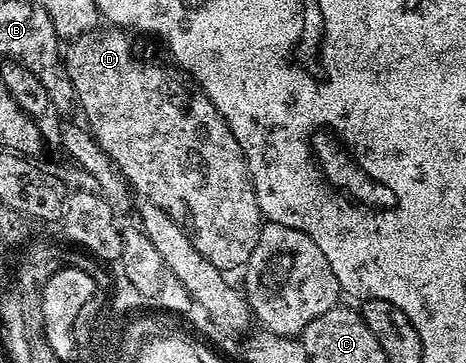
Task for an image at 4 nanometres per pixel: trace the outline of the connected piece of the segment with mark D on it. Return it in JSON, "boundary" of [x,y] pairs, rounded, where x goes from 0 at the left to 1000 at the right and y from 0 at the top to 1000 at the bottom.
{"boundary":[[[242,69],[230,72],[225,80],[230,85],[204,80],[189,88],[187,96],[148,110],[144,129],[150,132],[144,140],[139,132],[137,140],[142,198],[159,237],[159,270],[172,306],[176,295],[178,311],[185,314],[182,347],[202,369],[202,386],[219,402],[223,421],[232,421],[232,433],[260,474],[262,490],[270,496],[273,507],[294,534],[318,543],[318,554],[335,554],[335,565],[343,565],[343,576],[352,576],[352,587],[361,587],[369,598],[369,609],[378,609],[391,623],[395,642],[403,642],[412,675],[421,675],[421,686],[429,686],[429,697],[438,697],[438,708],[446,708],[446,719],[455,719],[455,730],[464,730],[481,752],[496,752],[494,747],[506,744],[509,736],[511,744],[526,738],[528,725],[541,708],[541,686],[549,686],[549,664],[558,664],[567,606],[558,565],[549,554],[541,488],[528,452],[528,424],[515,410],[506,377],[498,377],[498,355],[489,355],[485,325],[468,309],[464,289],[455,289],[455,278],[438,259],[431,237],[410,218],[388,185],[365,168],[354,174],[339,154],[339,140],[320,118],[320,113],[324,116],[320,105]]]}

